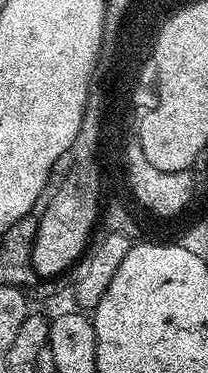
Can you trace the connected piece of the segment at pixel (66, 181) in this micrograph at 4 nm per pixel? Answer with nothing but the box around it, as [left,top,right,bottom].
[32,116,102,279]

